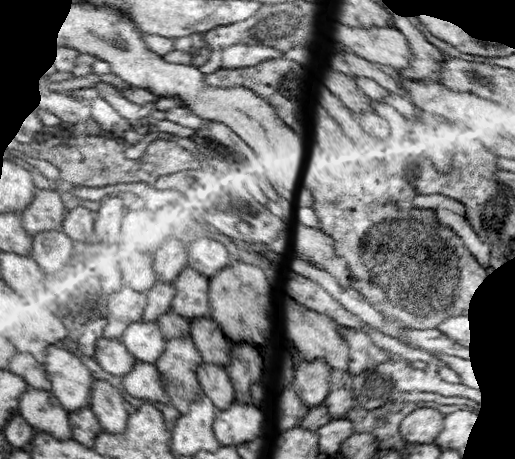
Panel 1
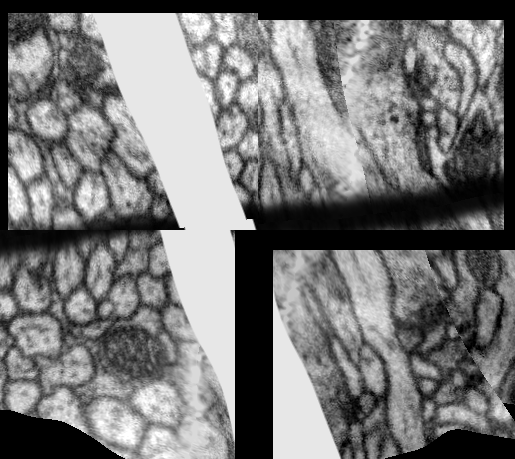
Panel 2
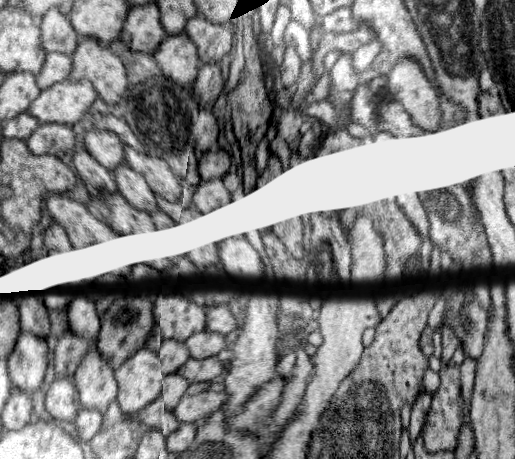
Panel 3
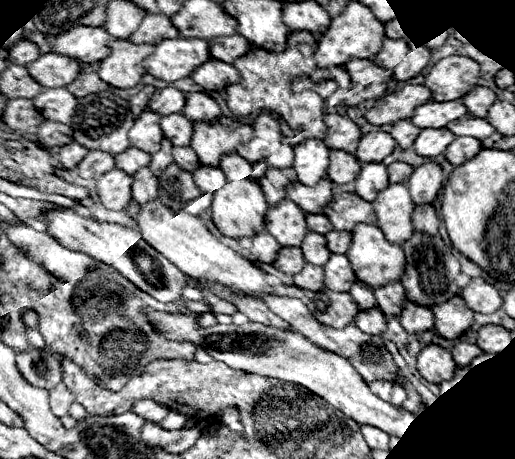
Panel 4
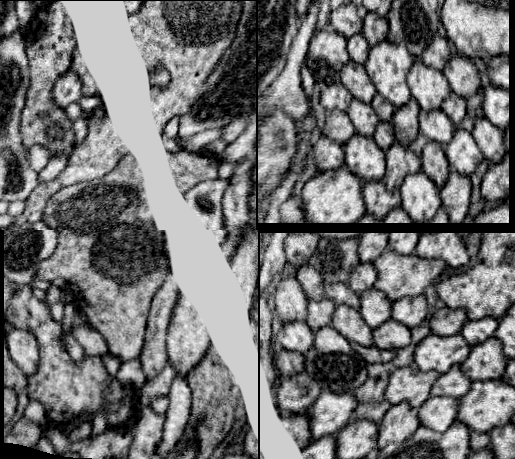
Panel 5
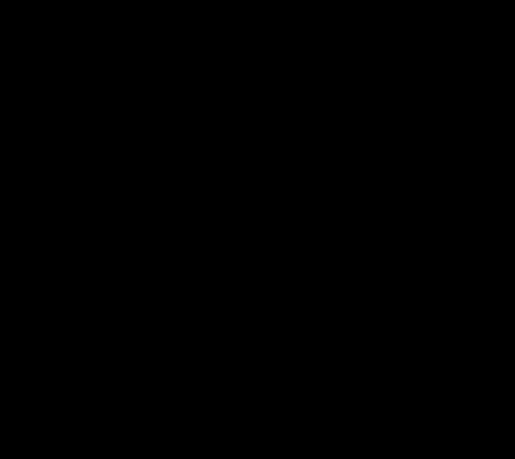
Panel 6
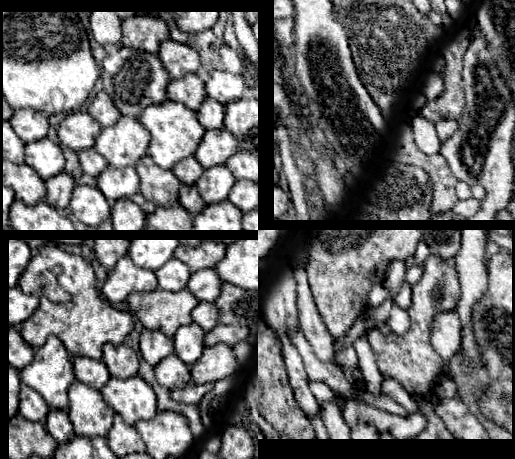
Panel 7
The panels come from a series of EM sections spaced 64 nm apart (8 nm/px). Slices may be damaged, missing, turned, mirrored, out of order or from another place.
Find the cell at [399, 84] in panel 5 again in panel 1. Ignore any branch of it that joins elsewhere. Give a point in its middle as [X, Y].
[293, 453]

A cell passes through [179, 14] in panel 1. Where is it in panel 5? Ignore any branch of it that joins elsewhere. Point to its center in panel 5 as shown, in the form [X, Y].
[21, 345]

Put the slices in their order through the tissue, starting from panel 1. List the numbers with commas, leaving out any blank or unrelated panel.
1, 3, 2, 4, 7, 5

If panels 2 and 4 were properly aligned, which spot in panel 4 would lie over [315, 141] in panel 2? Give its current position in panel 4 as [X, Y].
[262, 343]

